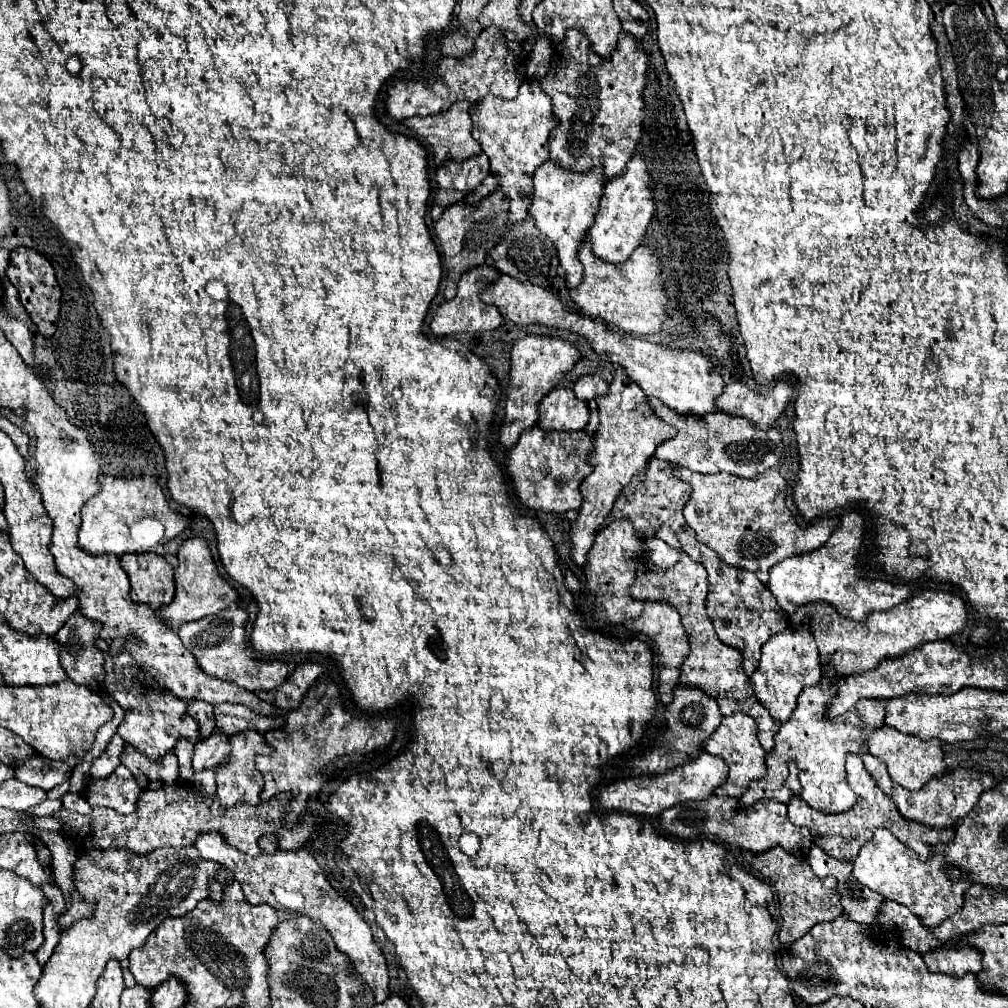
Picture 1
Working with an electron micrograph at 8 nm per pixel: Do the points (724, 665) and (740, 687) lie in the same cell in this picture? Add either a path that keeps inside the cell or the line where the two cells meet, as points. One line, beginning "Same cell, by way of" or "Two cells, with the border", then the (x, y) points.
Same cell, by way of (728, 679), (739, 679)

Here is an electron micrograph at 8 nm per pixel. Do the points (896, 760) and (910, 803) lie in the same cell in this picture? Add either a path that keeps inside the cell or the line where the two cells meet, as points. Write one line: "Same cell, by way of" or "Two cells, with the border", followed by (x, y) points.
Two cells, with the border (870, 753), (886, 764), (887, 768), (884, 772), (889, 775), (889, 779), (893, 783), (903, 786), (903, 789), (918, 791), (932, 780)

